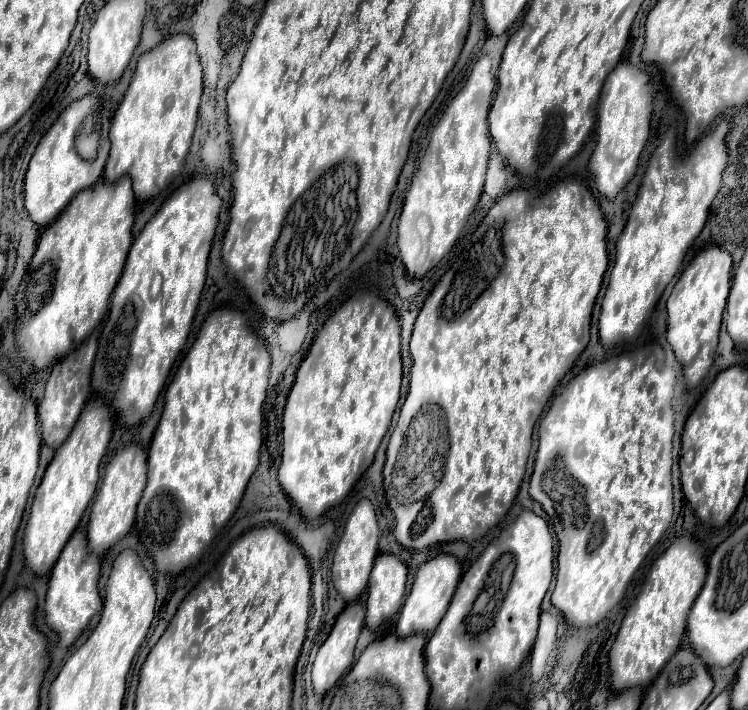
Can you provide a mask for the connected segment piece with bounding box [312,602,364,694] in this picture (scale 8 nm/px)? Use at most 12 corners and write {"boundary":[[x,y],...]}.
{"boundary":[[346,604],[312,664],[318,694],[352,666],[364,606]]}

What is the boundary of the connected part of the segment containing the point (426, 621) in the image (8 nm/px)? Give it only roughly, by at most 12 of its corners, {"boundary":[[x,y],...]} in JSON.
{"boundary":[[450,554],[418,568],[396,632],[432,634],[462,568]]}

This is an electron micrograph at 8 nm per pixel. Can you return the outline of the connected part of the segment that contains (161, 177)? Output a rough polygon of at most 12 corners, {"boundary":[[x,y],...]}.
{"boundary":[[188,34],[138,58],[106,182],[140,202],[184,166],[202,96]]}

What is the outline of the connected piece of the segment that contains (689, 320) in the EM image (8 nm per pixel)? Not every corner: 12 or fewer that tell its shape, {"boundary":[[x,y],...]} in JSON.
{"boundary":[[700,250],[668,298],[666,340],[688,388],[708,372],[732,256]]}

